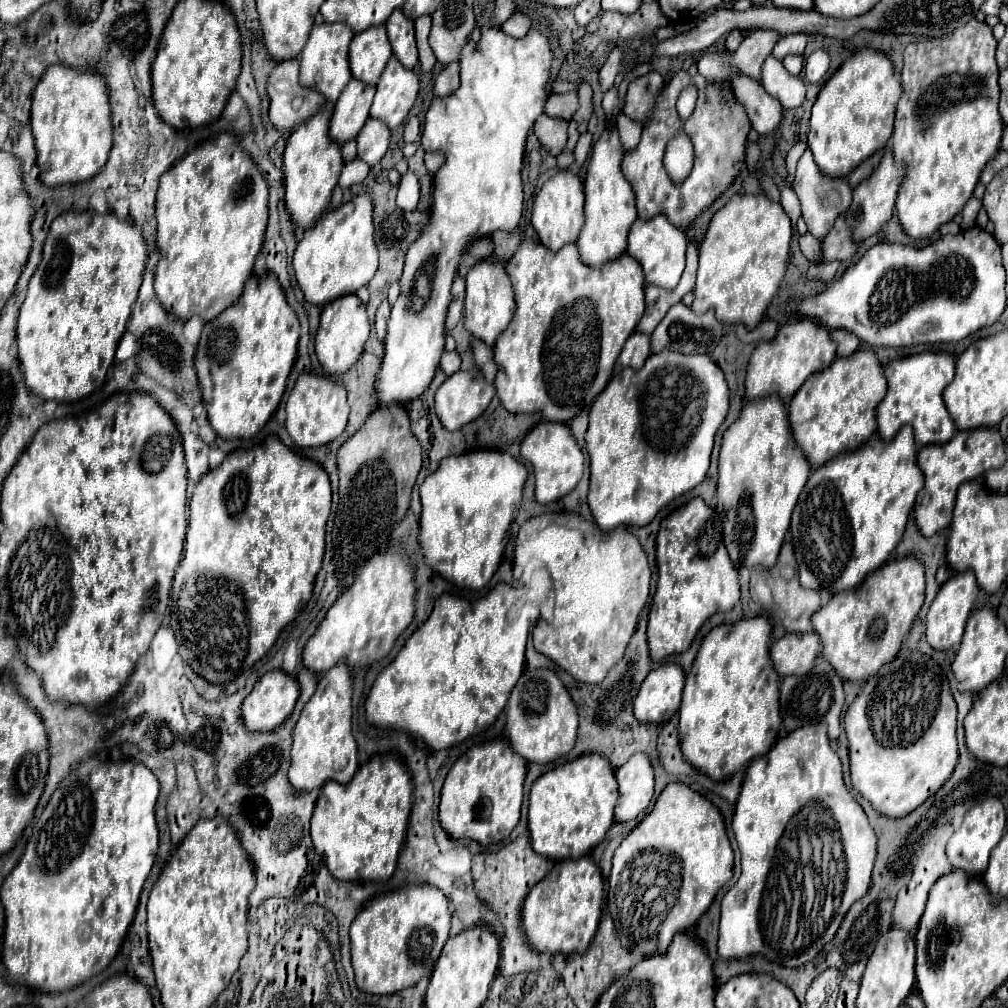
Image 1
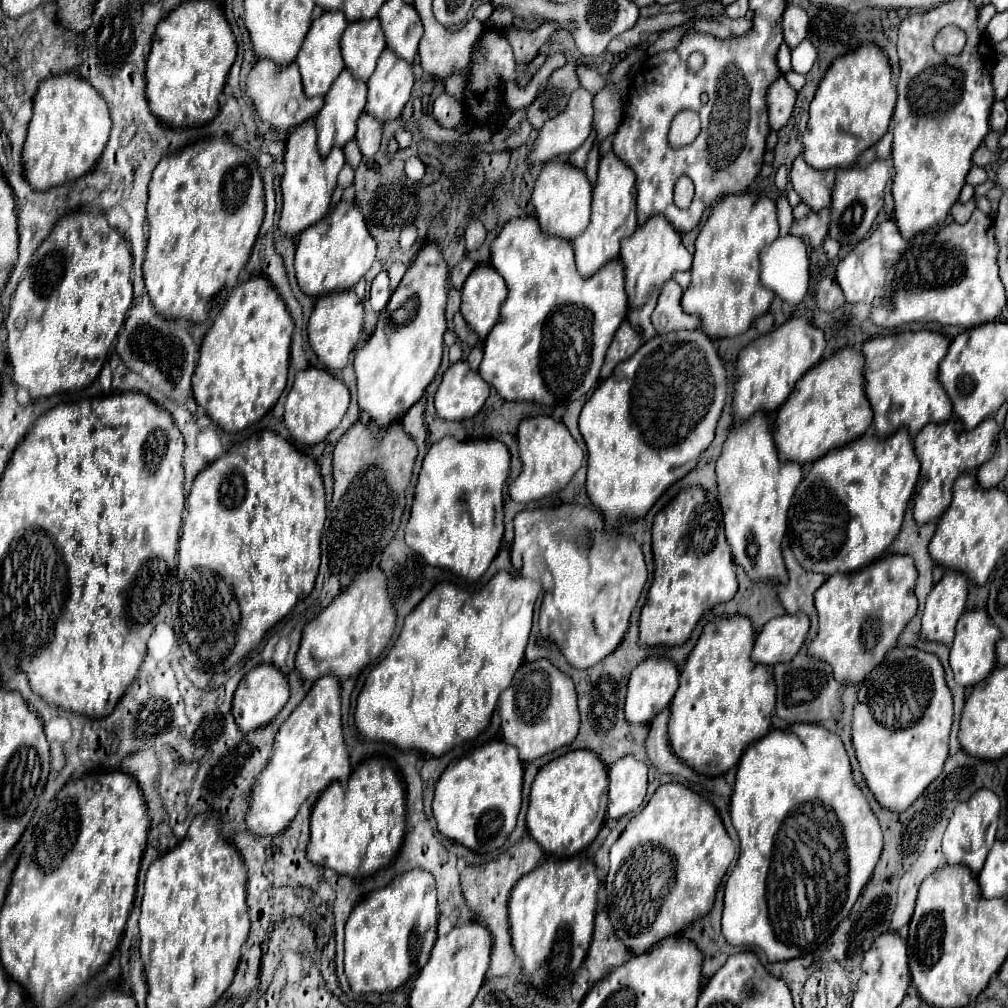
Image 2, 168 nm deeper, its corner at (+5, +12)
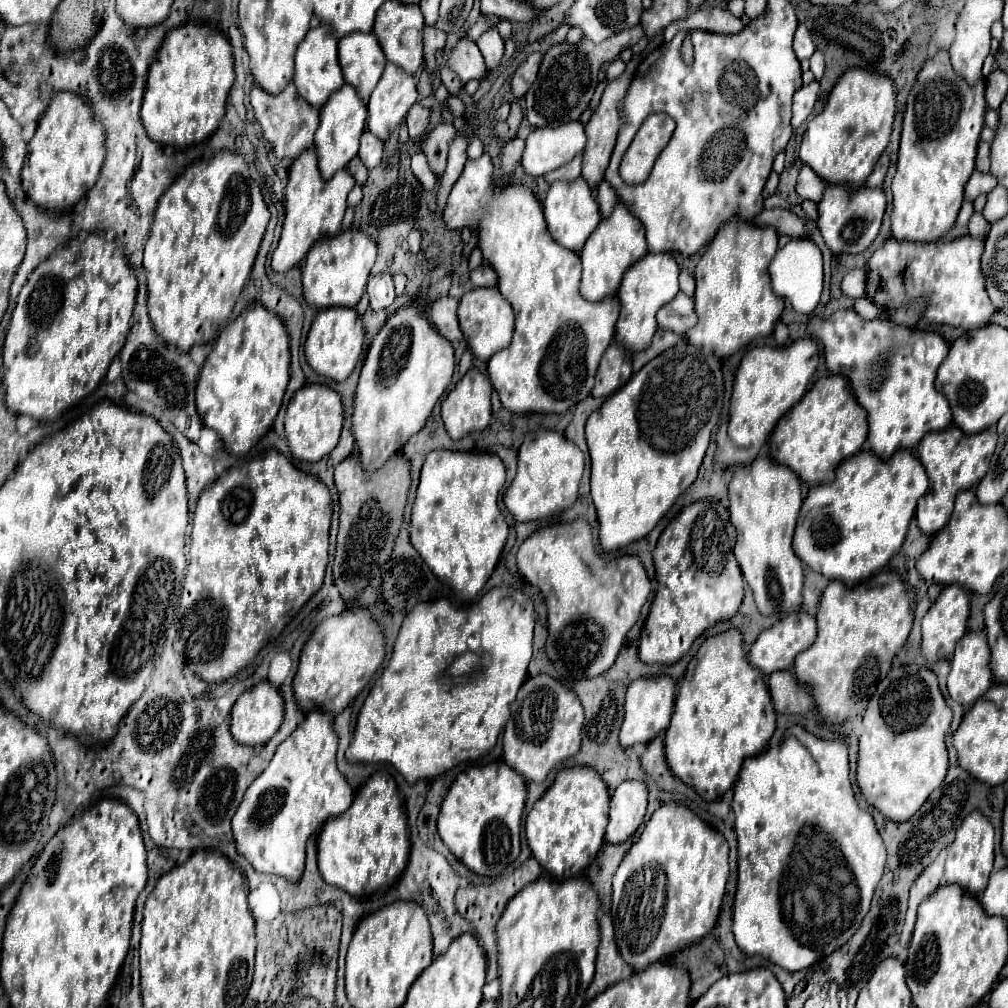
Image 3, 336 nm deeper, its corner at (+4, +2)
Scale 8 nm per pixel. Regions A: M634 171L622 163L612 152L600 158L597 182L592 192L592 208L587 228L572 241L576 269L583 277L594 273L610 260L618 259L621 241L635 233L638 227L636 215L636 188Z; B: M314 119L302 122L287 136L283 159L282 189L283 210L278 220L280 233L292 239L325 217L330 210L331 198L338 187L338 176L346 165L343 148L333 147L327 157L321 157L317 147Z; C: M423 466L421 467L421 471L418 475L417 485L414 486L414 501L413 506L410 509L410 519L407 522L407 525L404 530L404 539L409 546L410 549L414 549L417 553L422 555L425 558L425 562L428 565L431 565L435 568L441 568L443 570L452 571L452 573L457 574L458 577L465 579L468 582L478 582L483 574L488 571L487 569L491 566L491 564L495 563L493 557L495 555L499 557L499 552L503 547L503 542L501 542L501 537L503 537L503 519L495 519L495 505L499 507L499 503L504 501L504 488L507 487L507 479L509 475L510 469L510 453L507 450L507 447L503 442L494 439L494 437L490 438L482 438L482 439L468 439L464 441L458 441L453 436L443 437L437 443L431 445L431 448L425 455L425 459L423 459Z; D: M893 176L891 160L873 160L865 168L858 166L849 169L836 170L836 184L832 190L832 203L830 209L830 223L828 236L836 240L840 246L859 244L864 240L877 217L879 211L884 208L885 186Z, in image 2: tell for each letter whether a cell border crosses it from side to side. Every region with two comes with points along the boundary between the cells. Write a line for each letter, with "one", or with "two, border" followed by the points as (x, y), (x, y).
A: one
B: one
C: one
D: one

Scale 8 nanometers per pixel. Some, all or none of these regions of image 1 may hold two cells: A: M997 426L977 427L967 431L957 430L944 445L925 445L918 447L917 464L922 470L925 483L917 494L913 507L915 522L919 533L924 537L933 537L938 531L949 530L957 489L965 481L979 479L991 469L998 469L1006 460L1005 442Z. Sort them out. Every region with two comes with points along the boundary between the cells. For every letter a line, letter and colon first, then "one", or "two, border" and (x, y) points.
A: one

